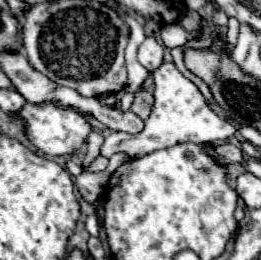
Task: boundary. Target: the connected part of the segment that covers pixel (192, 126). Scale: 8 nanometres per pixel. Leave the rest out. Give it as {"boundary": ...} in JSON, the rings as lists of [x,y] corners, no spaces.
{"boundary":[[[163,61],[161,67],[155,69],[155,87],[153,87],[153,109],[151,115],[145,121],[145,127],[137,135],[129,135],[125,132],[112,132],[105,137],[105,143],[101,146],[101,155],[111,157],[117,151],[125,151],[129,157],[137,158],[153,153],[157,149],[173,147],[179,143],[215,143],[225,141],[235,135],[235,127],[221,119],[205,101],[201,91],[193,81],[189,81],[175,65],[173,61]]]}

